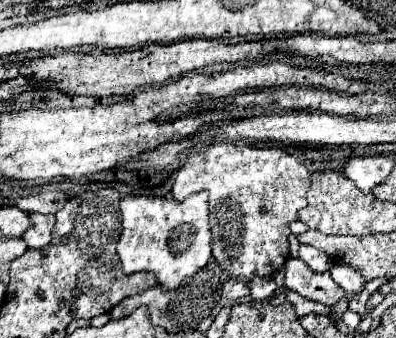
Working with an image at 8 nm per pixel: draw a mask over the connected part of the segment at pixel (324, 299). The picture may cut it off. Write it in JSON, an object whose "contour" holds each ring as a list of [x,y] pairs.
{"contour":[[[289,259],[284,265],[284,272],[284,286],[303,295],[305,299],[319,301],[331,307],[345,297],[345,291],[331,279],[329,273],[315,275],[301,259]]]}

